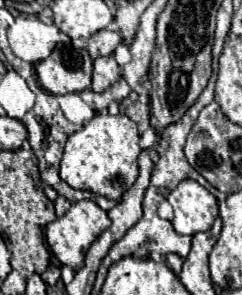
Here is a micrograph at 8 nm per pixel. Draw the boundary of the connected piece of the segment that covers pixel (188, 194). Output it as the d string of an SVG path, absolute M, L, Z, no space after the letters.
M192 179L180 181L178 187L170 191L168 203L174 209L172 225L182 235L208 231L218 217L216 197Z

